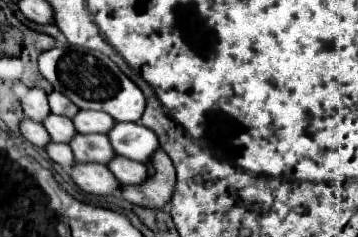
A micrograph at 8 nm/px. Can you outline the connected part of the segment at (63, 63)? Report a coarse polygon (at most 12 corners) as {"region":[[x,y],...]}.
{"region":[[97,50],[39,56],[39,72],[81,110],[139,122],[143,92]]}

